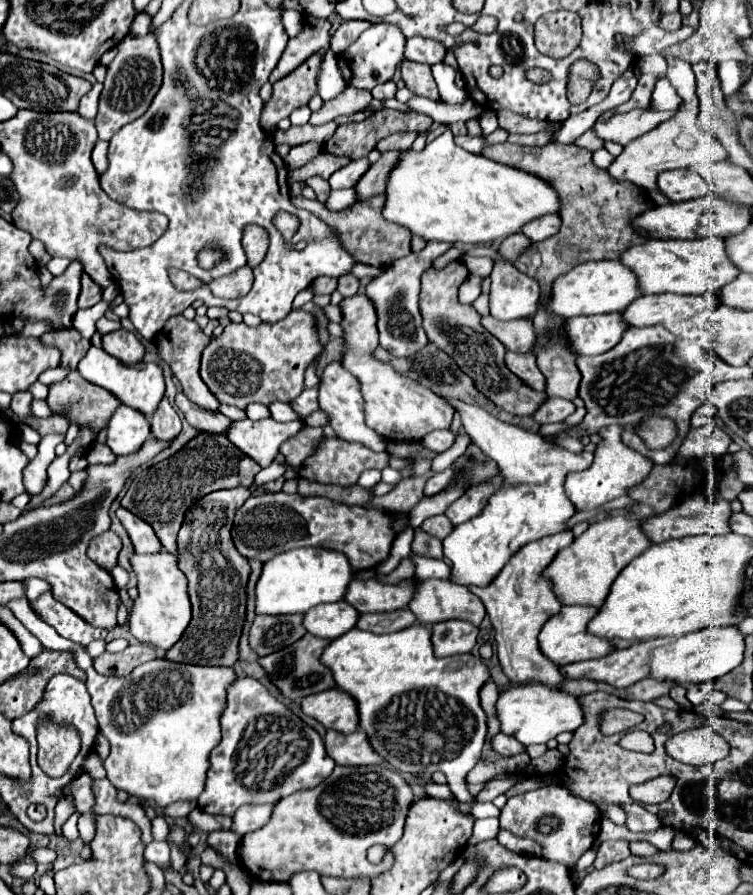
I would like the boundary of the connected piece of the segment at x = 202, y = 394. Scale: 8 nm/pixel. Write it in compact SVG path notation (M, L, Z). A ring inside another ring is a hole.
M182 314L173 316L171 322L173 322L173 328L171 328L173 342L155 342L157 350L159 350L159 356L171 366L175 378L181 382L183 392L189 396L189 400L193 400L197 406L201 406L205 410L217 412L219 410L219 400L209 392L209 388L205 386L205 382L201 380L199 375L201 352L209 344L209 338L201 332L201 328L194 320L188 320Z

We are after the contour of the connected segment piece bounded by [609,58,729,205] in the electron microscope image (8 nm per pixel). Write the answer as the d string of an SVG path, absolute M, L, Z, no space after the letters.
M665 58L667 60L667 78L669 82L681 92L683 106L677 110L675 116L671 116L667 122L661 122L651 132L631 140L623 152L617 156L617 160L609 166L609 174L617 180L629 180L641 188L645 188L655 205L665 205L669 198L665 198L657 190L657 174L673 168L685 168L691 164L715 164L729 158L723 144L717 140L717 136L697 128L697 94L695 94L695 76L691 72L691 66L677 58Z

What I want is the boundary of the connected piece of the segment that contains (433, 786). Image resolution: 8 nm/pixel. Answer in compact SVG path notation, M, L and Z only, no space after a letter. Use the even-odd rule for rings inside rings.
M433 780L427 782L425 790L427 790L427 796L435 796L435 798L451 798L451 796L453 796L451 790L449 790L449 786L437 784L437 782L433 782Z

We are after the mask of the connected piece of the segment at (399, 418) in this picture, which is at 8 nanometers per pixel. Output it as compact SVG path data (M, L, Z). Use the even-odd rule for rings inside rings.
M363 286L357 296L341 302L341 310L341 326L345 330L343 340L347 342L347 350L343 354L341 364L363 384L361 390L365 396L365 424L385 440L419 440L437 428L449 428L455 412L445 400L441 400L441 396L371 356L371 352L379 344L377 310L373 308L373 302L365 296Z

